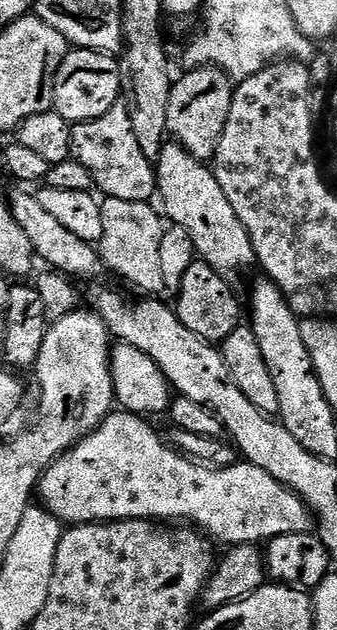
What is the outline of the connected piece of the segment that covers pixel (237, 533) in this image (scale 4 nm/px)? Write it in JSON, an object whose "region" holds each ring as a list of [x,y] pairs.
{"region":[[[114,412],[101,422],[99,429],[88,434],[82,442],[75,443],[67,453],[59,455],[45,469],[39,483],[39,498],[45,509],[65,524],[186,518],[189,521],[186,523],[200,528],[210,539],[229,542],[230,547],[242,546],[245,542],[261,544],[291,532],[310,533],[312,526],[309,525],[314,525],[315,518],[296,490],[244,460],[238,460],[233,466],[216,468],[202,464],[170,443],[169,447],[149,422],[152,421],[140,414]]]}

